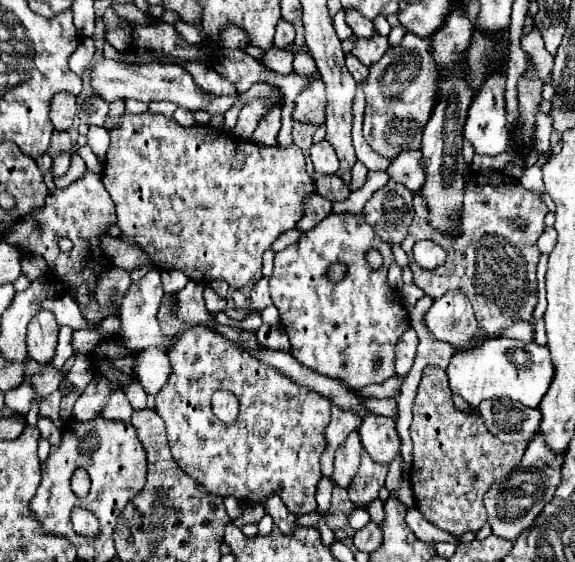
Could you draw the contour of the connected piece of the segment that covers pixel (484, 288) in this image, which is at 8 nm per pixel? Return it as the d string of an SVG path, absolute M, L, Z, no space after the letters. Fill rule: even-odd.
M484 178L484 184L480 182L476 186L466 186L460 218L456 218L456 226L460 230L458 236L440 234L430 226L428 204L420 192L414 194L413 210L416 214L408 230L408 238L402 242L402 248L408 254L414 284L418 288L422 288L432 298L440 298L448 290L464 290L472 302L478 326L484 328L490 336L496 336L500 330L512 326L518 320L528 322L532 318L532 310L538 300L536 264L540 250L536 240L546 228L544 216L548 212L546 204L534 192L526 190L520 182L510 184L504 178L500 178L500 184L496 186L488 178ZM496 210L500 210L500 214L496 214ZM518 220L524 220L526 226L520 228ZM418 240L432 240L440 244L448 252L446 262L436 270L420 268L412 254L412 246Z

